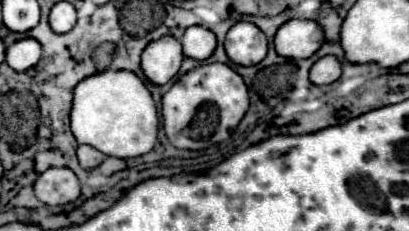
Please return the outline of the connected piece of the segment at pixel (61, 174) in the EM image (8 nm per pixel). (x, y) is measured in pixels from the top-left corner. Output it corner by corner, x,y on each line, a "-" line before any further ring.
50,168
38,176
34,192
40,202
48,206
58,206
80,196
80,182
70,168

